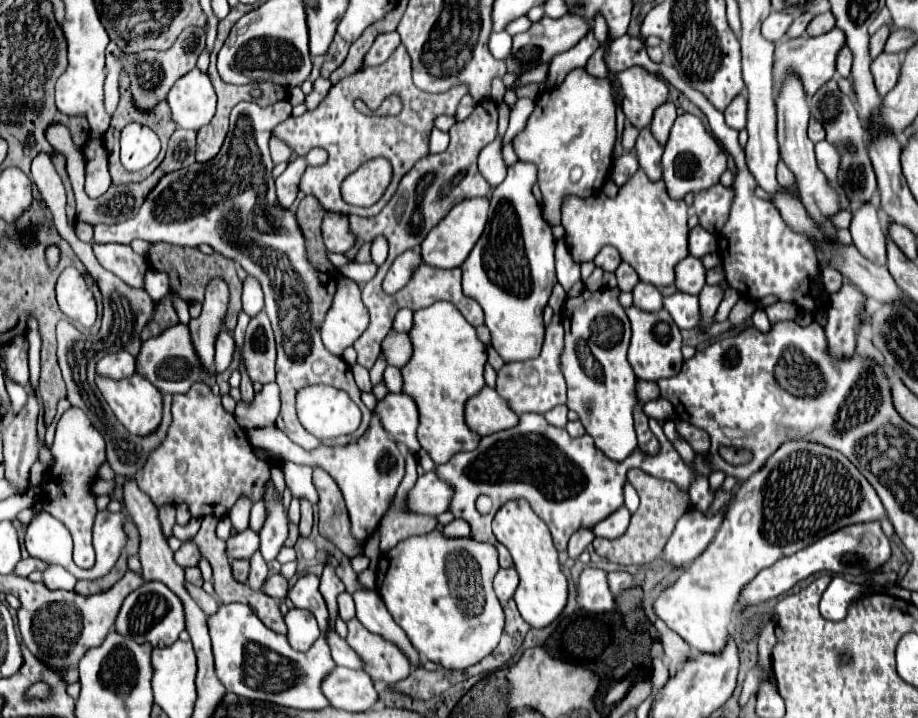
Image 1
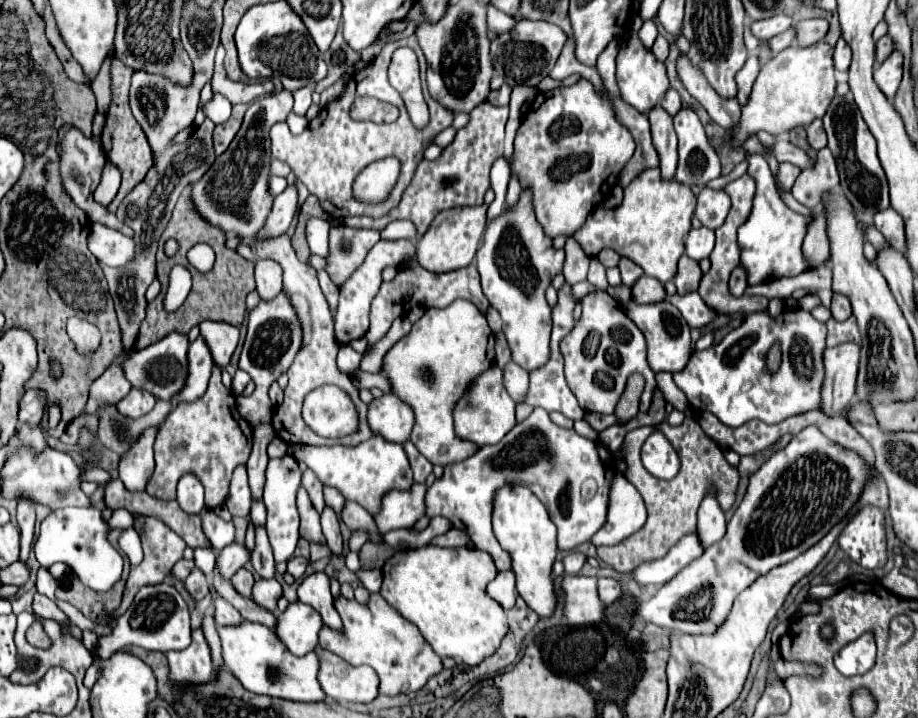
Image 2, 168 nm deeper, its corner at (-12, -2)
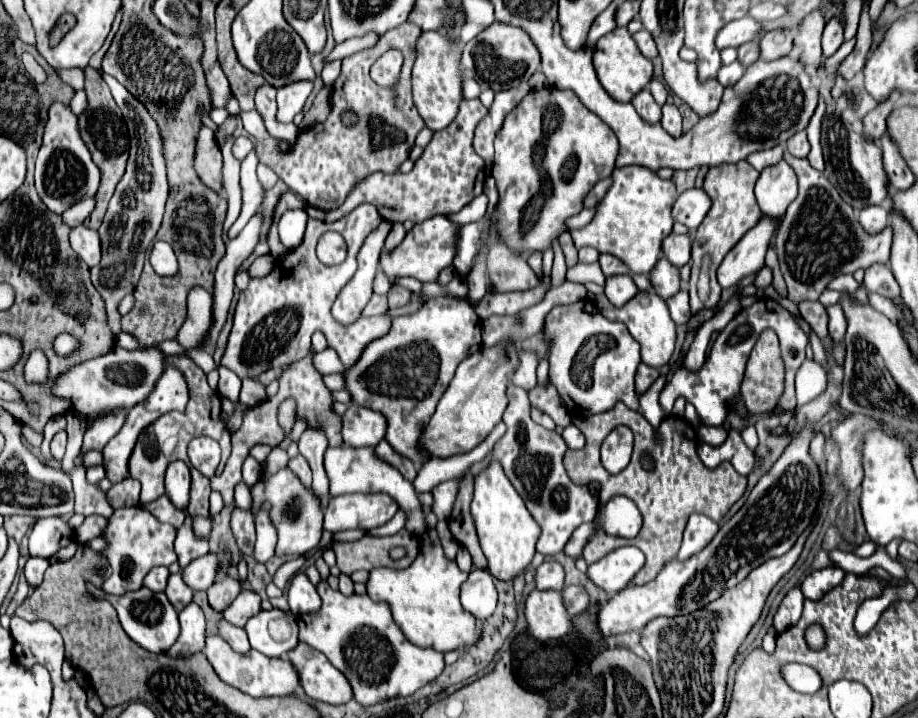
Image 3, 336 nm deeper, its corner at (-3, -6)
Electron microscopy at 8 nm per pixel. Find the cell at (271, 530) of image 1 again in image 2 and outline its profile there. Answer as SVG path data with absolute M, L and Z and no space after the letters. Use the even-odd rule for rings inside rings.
M283 456L277 460L269 460L267 466L267 482L265 482L265 494L263 494L263 502L267 506L267 536L269 542L273 546L273 554L277 562L287 562L295 548L297 548L297 540L299 540L299 512L297 512L297 490L301 486L301 470L297 466L297 460L293 456Z

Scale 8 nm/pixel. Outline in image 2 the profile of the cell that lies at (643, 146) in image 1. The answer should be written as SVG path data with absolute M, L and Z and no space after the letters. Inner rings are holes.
M653 108L647 114L651 122L651 134L653 134L653 146L659 154L659 168L661 176L665 180L673 180L677 170L677 136L673 130L673 118L663 112L663 108Z

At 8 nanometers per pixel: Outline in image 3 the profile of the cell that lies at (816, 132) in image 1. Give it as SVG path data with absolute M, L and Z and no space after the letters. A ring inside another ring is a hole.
M804 130L798 132L798 134L794 134L786 144L788 144L788 152L792 156L796 156L796 158L806 158L808 152L810 152L810 144L806 140L806 132Z

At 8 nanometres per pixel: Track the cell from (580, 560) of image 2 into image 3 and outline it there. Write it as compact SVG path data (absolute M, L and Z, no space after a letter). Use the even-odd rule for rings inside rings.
M548 560L536 568L534 582L538 590L562 590L564 588L564 568L558 562Z

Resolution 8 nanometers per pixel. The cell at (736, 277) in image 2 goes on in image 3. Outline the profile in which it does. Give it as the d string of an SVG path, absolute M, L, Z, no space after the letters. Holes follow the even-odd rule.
M762 218L746 236L726 254L718 266L718 282L722 288L734 288L744 276L758 272L764 266L764 254L770 238L778 228L780 218Z

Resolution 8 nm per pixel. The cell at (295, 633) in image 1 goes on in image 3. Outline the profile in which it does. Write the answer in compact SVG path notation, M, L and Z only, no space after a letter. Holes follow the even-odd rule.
M278 608L258 612L246 622L244 630L250 646L266 656L286 656L286 652L298 644L296 616L288 616Z

